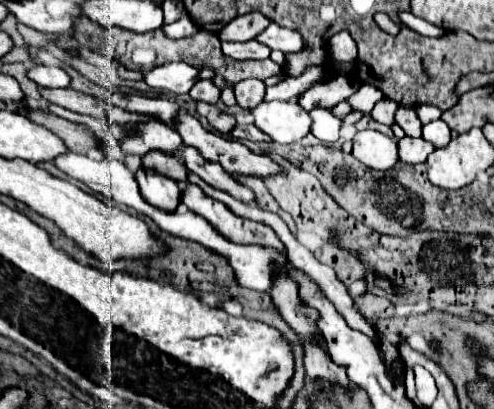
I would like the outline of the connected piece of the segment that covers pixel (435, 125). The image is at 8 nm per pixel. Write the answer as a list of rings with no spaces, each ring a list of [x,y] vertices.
[[[440,119],[432,121],[432,123],[422,127],[422,137],[426,141],[430,141],[434,147],[448,145],[448,141],[450,141],[450,127],[444,121],[440,121]]]

